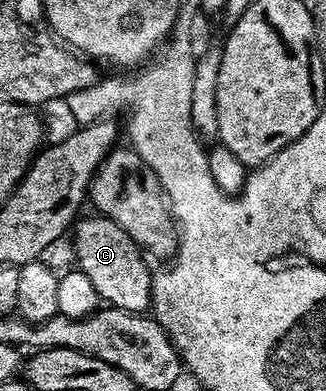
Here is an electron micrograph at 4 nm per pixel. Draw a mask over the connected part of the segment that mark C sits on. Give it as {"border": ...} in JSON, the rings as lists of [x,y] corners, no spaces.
{"border":[[[101,216],[93,217],[79,217],[72,230],[72,238],[74,234],[74,254],[78,257],[77,269],[82,270],[84,276],[88,276],[88,280],[92,280],[92,285],[96,287],[99,299],[103,303],[109,304],[113,309],[126,310],[130,314],[141,314],[149,311],[151,309],[150,293],[154,280],[152,270],[146,267],[146,262],[148,263],[147,255],[134,243],[132,236],[128,236],[128,232],[124,232],[124,228],[120,228],[120,224],[112,224],[112,220]]]}

